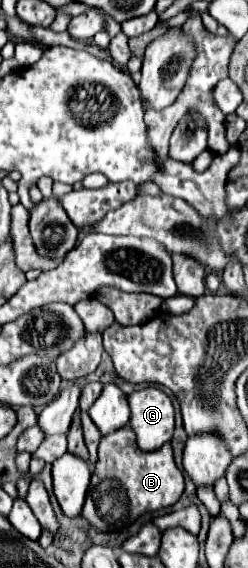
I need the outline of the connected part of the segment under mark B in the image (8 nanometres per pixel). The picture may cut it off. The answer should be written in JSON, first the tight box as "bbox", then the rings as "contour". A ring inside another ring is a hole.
{"bbox":[82,427,184,531],"contour":[[[122,427],[102,437],[98,447],[98,463],[90,481],[90,491],[86,495],[86,503],[82,515],[90,521],[90,525],[98,527],[98,531],[120,531],[138,515],[146,511],[158,511],[174,505],[184,491],[184,477],[178,471],[172,445],[164,443],[156,451],[140,451],[136,445],[136,435],[130,427]],[[100,515],[112,525],[100,525]],[[122,523],[122,525],[116,525]]]}

